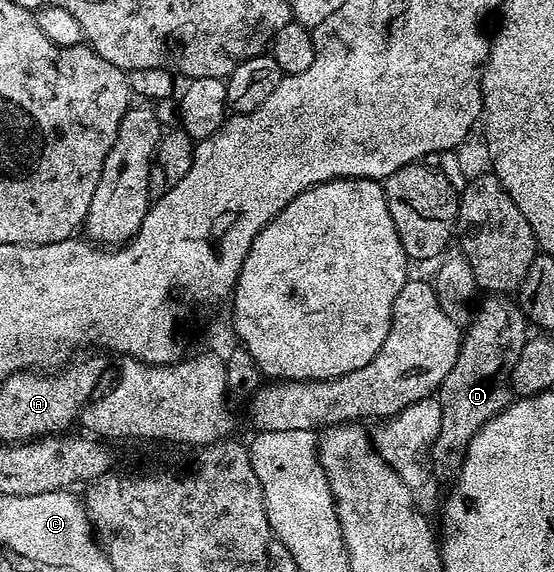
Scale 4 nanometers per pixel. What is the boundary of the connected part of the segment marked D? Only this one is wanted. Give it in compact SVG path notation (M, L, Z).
M488 294L483 298L485 300L479 301L478 307L463 333L458 350L458 362L454 362L450 374L446 374L446 378L440 383L438 389L442 426L430 449L430 464L432 460L433 466L436 467L437 478L448 480L447 482L455 481L456 477L460 475L460 467L464 461L468 443L474 438L474 434L478 434L478 430L483 424L490 422L490 418L503 412L512 403L514 393L509 380L514 370L514 362L518 362L518 354L522 354L522 346L526 346L526 342L530 339L530 325L525 320L519 303L515 299L504 294Z

